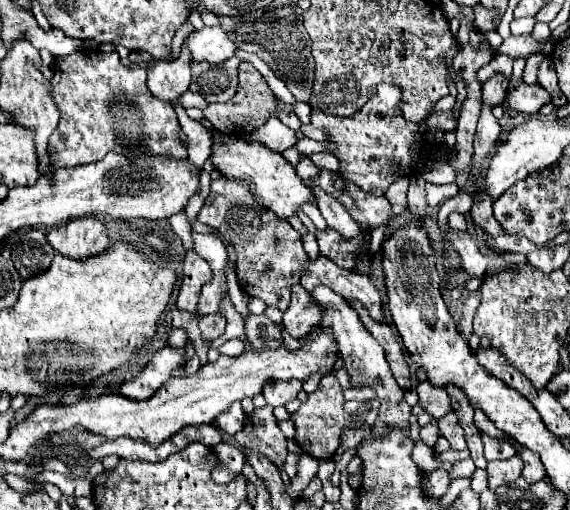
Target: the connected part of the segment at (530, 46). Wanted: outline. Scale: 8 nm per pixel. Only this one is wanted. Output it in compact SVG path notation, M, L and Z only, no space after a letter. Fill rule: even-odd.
M531 34L509 36L509 38L503 40L503 44L501 44L499 48L491 48L493 56L497 56L497 54L507 54L507 56L513 56L513 58L519 58L519 56L527 58L527 56L531 56L533 52L539 52L539 50L545 52L545 54L551 54L553 44L551 44L551 42L539 44L539 42L535 42L535 40L531 38Z

